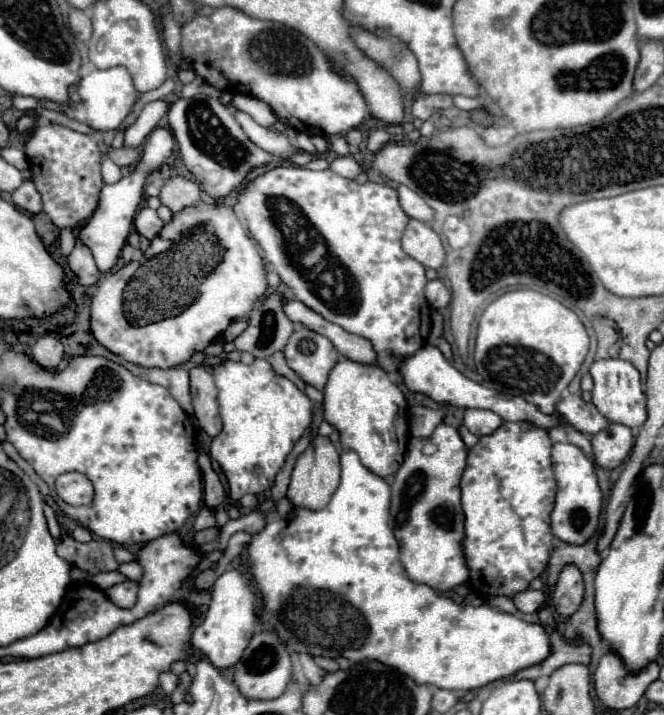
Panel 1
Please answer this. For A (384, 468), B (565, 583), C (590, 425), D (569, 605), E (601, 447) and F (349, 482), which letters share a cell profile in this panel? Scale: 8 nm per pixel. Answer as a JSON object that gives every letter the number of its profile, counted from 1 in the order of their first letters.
{"A":1,"B":2,"C":3,"D":2,"E":4,"F":5}

